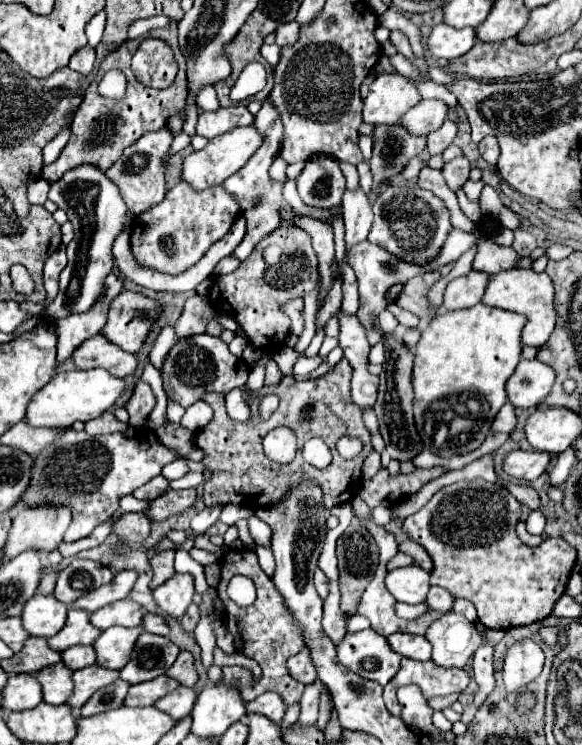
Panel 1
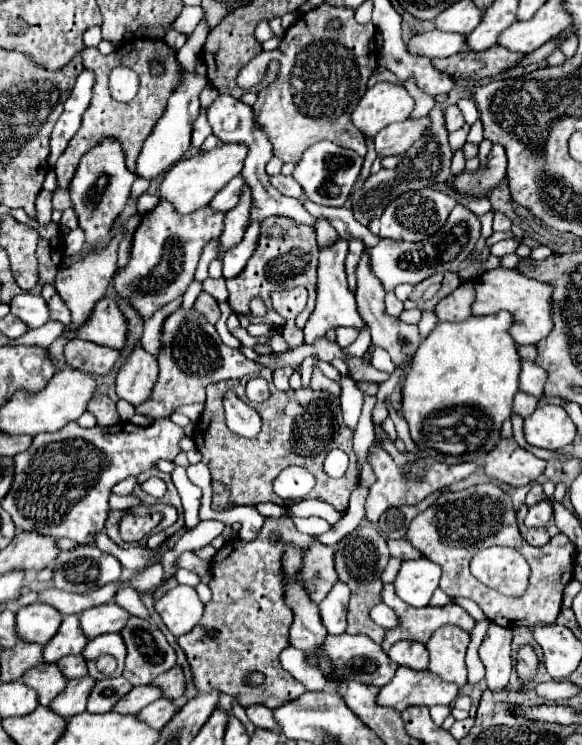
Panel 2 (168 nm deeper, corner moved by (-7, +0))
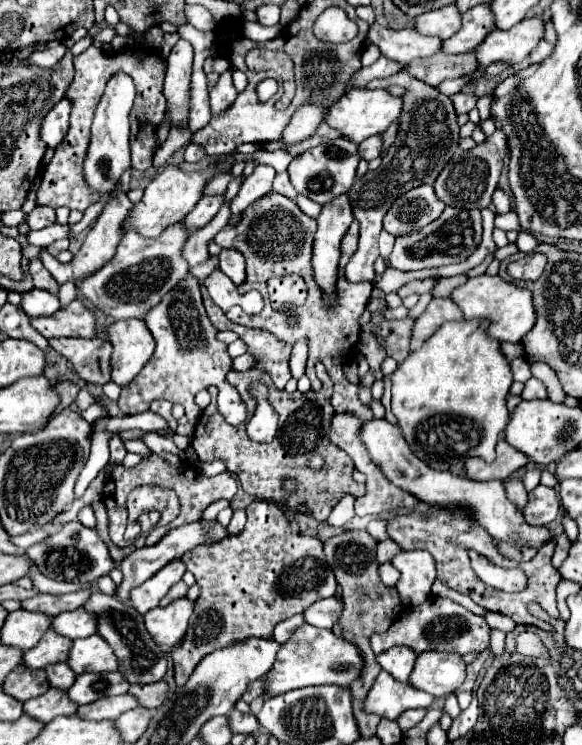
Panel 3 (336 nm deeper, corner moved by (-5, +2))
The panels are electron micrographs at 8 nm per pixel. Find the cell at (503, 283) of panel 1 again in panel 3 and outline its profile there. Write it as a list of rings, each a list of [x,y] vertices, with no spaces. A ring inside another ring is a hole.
[[[480,275],[470,277],[462,287],[456,287],[452,291],[452,301],[462,309],[464,319],[490,319],[488,335],[492,335],[498,341],[510,341],[518,343],[536,323],[536,311],[532,305],[532,293],[524,287],[518,287],[514,283],[508,283],[500,279],[498,275]]]

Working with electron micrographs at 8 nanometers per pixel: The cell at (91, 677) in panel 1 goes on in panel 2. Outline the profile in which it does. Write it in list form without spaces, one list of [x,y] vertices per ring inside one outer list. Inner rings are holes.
[[[86,675],[82,679],[68,681],[66,689],[54,697],[50,709],[64,719],[78,715],[78,713],[84,713],[86,711],[86,699],[88,699],[92,685],[94,685],[94,679],[90,675]]]

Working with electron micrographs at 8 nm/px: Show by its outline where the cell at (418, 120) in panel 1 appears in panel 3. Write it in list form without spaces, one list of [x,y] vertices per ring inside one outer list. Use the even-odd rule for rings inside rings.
[[[374,135],[374,137],[366,139],[366,143],[360,143],[358,145],[358,151],[360,151],[362,159],[372,161],[372,159],[380,157],[380,153],[382,153],[382,141],[384,141],[382,135]]]

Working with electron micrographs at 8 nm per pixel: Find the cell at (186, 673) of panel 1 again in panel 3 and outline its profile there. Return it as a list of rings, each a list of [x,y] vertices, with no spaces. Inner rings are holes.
[[[164,679],[156,681],[156,683],[148,683],[148,685],[136,683],[130,687],[130,695],[134,695],[140,701],[140,705],[144,705],[148,709],[156,709],[166,701],[168,683]]]

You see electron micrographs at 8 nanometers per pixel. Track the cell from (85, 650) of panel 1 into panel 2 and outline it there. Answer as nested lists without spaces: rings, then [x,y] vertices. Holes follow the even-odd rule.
[[[66,655],[56,665],[58,665],[60,673],[66,679],[80,679],[80,677],[88,675],[88,669],[86,669],[86,663],[84,663],[84,657],[82,655]]]

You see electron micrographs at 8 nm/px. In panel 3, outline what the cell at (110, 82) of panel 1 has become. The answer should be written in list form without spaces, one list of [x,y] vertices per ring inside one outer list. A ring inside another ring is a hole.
[[[120,71],[108,81],[106,91],[98,103],[94,123],[92,123],[92,139],[90,139],[86,159],[84,159],[84,179],[88,187],[94,189],[96,193],[110,193],[118,185],[124,171],[130,169],[130,147],[128,147],[130,119],[128,115],[130,115],[134,97],[136,97],[136,87],[134,87],[132,77]]]

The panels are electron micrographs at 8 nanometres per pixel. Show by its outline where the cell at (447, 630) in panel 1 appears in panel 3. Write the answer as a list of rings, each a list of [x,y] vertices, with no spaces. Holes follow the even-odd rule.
[[[422,651],[410,675],[410,683],[430,695],[444,697],[454,693],[466,677],[462,655],[448,651]]]

